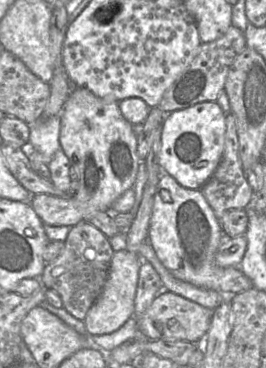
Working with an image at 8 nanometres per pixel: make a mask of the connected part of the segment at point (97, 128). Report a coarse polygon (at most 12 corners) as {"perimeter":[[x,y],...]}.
{"perimeter":[[76,87],[60,146],[69,198],[38,193],[44,224],[73,227],[133,188],[137,136],[119,102]]}

